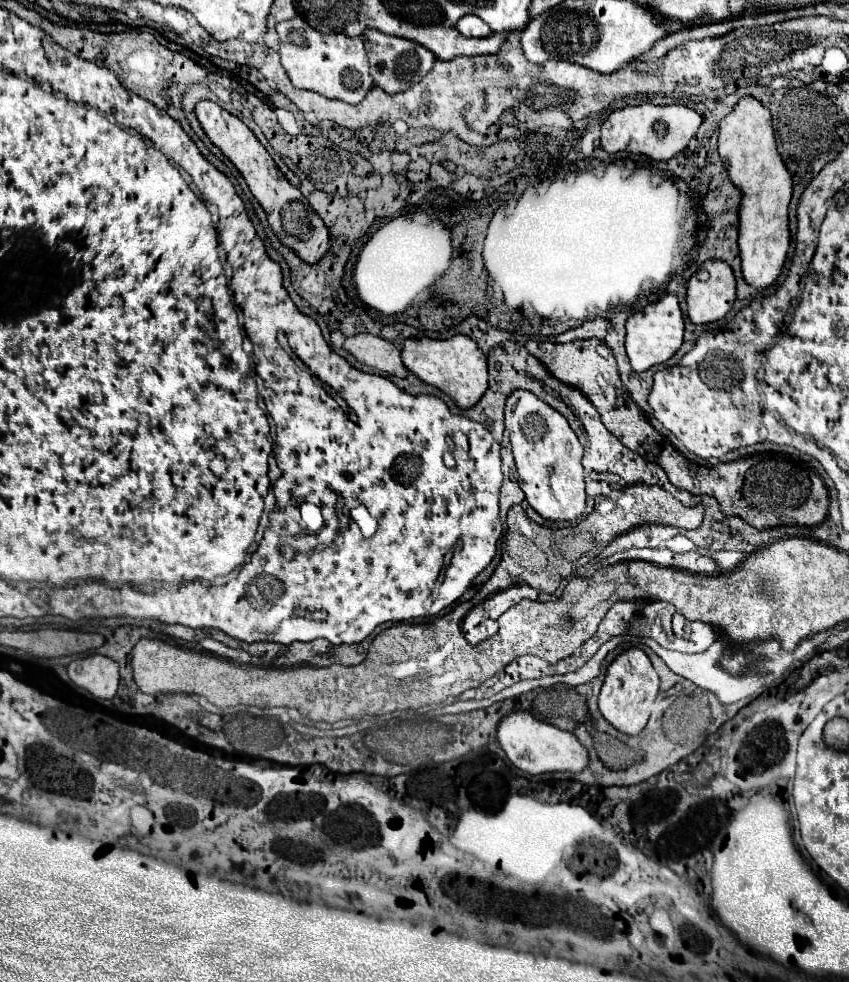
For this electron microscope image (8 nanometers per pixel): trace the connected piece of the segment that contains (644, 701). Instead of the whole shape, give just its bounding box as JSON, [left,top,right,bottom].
[598,648,658,736]

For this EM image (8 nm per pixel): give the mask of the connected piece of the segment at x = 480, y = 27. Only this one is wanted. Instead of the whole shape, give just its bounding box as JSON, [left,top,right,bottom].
[456,16,490,38]

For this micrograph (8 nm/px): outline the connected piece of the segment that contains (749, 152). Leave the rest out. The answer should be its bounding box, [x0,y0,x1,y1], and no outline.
[718,96,792,292]

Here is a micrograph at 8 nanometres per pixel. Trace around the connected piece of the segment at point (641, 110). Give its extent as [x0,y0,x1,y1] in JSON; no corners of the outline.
[602,104,702,160]

